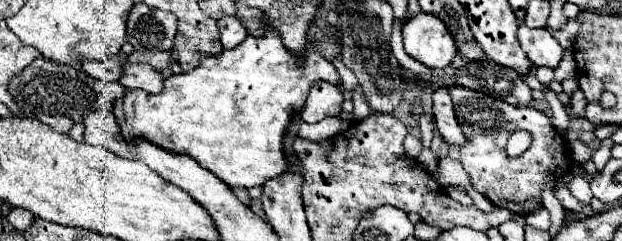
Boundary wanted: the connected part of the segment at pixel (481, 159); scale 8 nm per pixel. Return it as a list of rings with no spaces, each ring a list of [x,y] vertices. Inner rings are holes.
[[[460,85],[450,87],[450,97],[454,101],[456,119],[466,137],[464,145],[460,147],[460,163],[470,175],[472,187],[486,195],[496,207],[504,207],[506,201],[518,215],[528,215],[542,209],[542,191],[546,181],[550,177],[564,175],[572,167],[568,155],[558,161],[558,151],[566,153],[566,141],[554,129],[550,119],[534,107],[514,107],[506,101]],[[518,129],[526,129],[532,135],[532,143],[522,155],[510,157],[506,153],[506,141]]]

